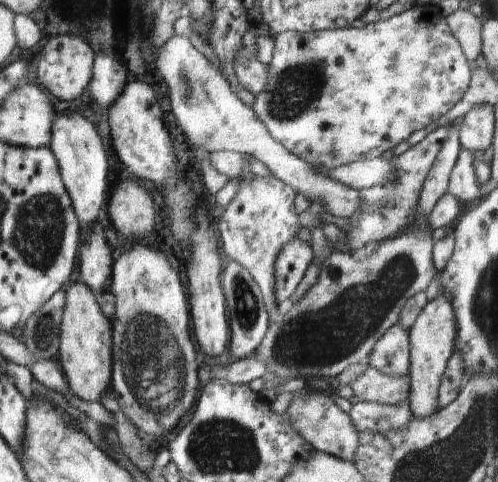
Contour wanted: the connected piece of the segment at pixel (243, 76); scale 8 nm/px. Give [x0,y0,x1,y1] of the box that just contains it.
[234,46,267,95]

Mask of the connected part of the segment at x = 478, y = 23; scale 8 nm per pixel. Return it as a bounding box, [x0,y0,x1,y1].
[446,9,482,64]

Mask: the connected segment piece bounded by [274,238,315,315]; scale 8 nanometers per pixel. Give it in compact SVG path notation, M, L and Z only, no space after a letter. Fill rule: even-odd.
M297 238L280 248L274 268L274 296L279 315L286 315L292 309L290 296L296 291L314 258L311 244Z

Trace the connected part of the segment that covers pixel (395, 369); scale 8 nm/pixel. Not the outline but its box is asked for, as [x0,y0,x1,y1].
[368,322,410,376]

